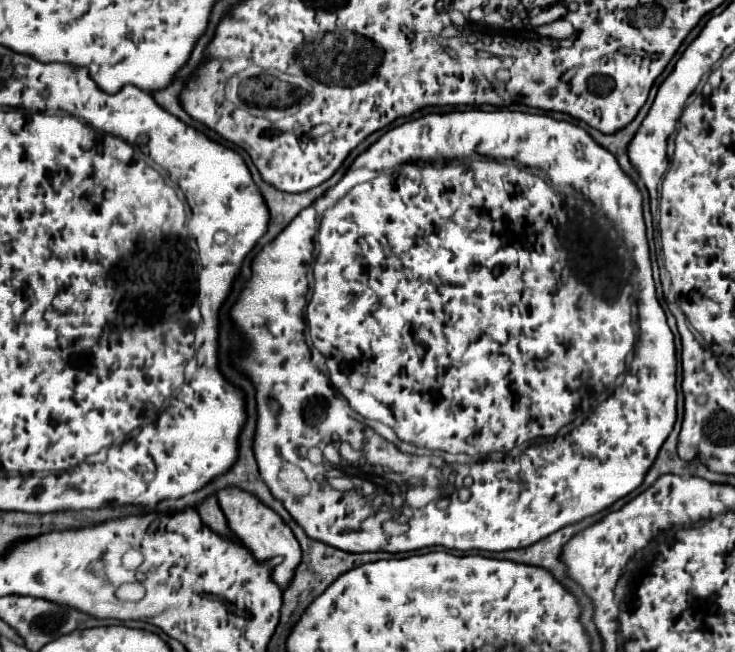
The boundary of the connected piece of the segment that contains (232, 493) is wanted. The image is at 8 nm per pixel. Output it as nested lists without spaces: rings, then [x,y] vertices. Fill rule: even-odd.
[[[223,488],[223,490],[217,492],[217,496],[221,498],[219,506],[225,514],[229,530],[235,532],[235,536],[247,548],[251,548],[251,552],[257,560],[269,560],[269,558],[275,558],[275,556],[283,558],[281,564],[277,564],[273,568],[273,580],[281,590],[285,590],[287,582],[291,582],[291,574],[293,574],[295,566],[301,562],[301,548],[299,548],[297,538],[289,530],[289,526],[279,518],[277,512],[273,512],[269,506],[265,506],[257,496],[253,496],[249,492],[243,492],[239,488]]]

